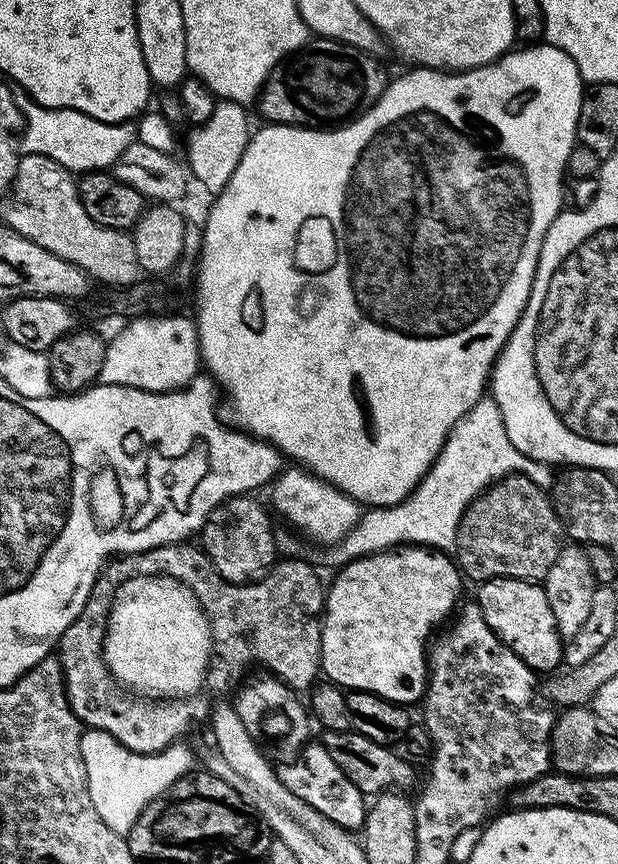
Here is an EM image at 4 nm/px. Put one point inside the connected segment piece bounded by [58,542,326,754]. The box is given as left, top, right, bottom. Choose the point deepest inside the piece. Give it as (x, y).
(276, 621)

